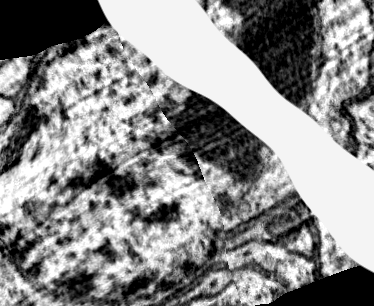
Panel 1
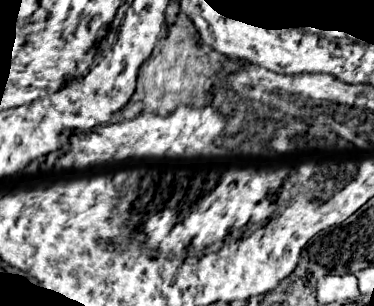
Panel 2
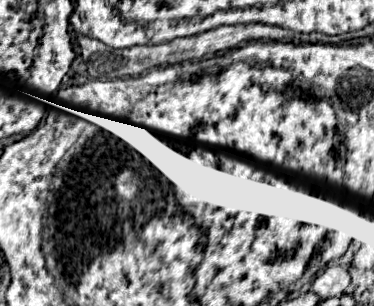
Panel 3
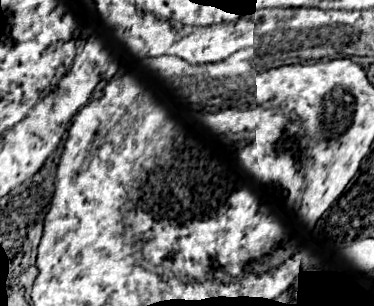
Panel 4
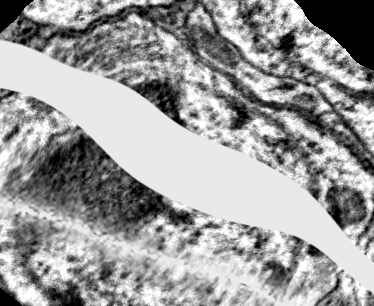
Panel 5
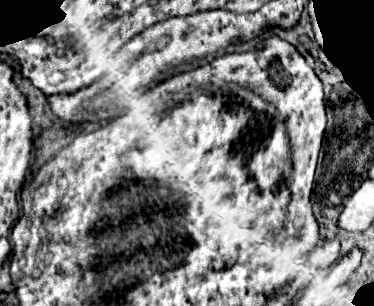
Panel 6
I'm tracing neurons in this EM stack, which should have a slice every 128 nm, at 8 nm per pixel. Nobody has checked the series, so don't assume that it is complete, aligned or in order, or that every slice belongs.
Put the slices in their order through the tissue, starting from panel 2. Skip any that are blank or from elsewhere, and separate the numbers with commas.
2, 4, 6, 5, 3, 1

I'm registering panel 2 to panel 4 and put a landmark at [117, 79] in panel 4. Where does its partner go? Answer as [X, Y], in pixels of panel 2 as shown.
[117, 111]

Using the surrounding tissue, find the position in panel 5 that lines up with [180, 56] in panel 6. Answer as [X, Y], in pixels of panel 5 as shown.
[295, 117]

